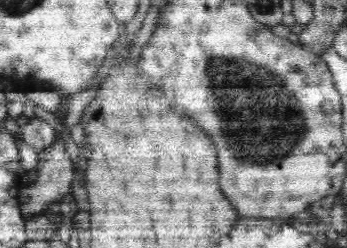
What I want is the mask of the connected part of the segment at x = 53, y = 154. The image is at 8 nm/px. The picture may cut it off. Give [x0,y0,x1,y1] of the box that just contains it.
[18,133,74,218]

